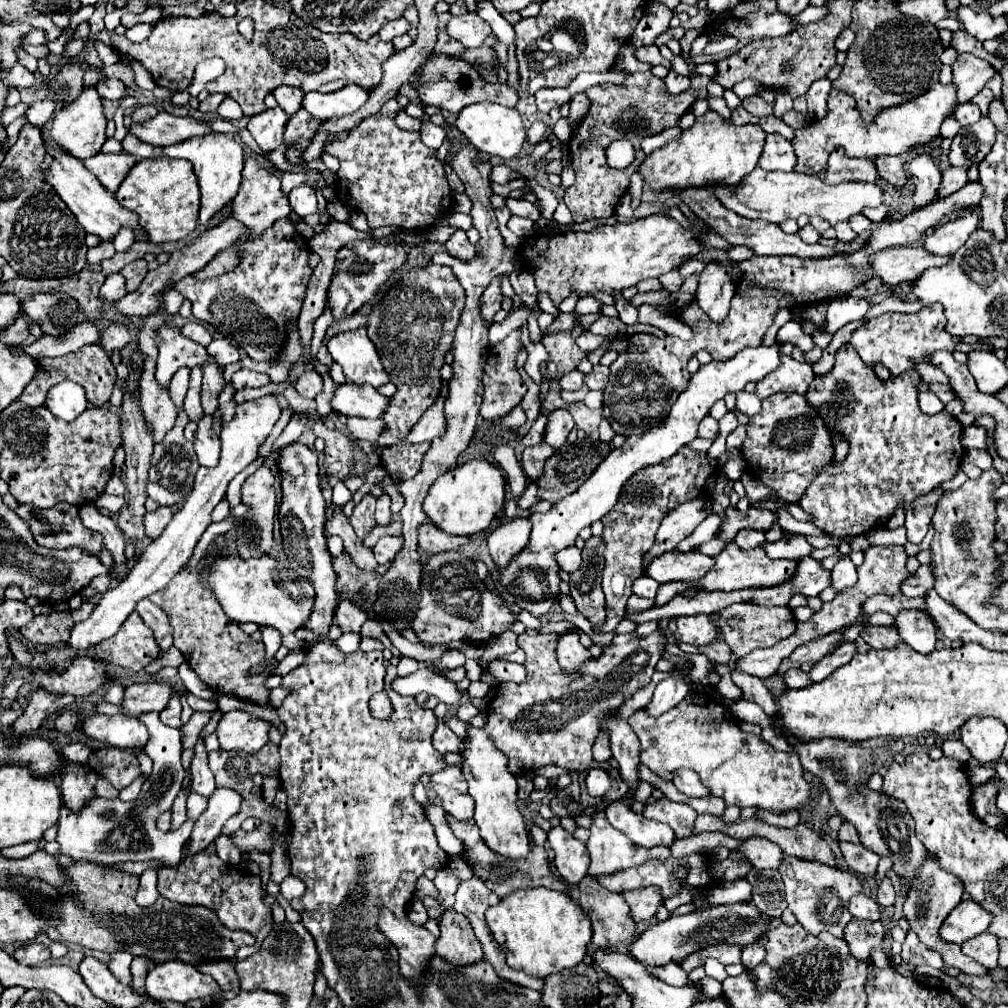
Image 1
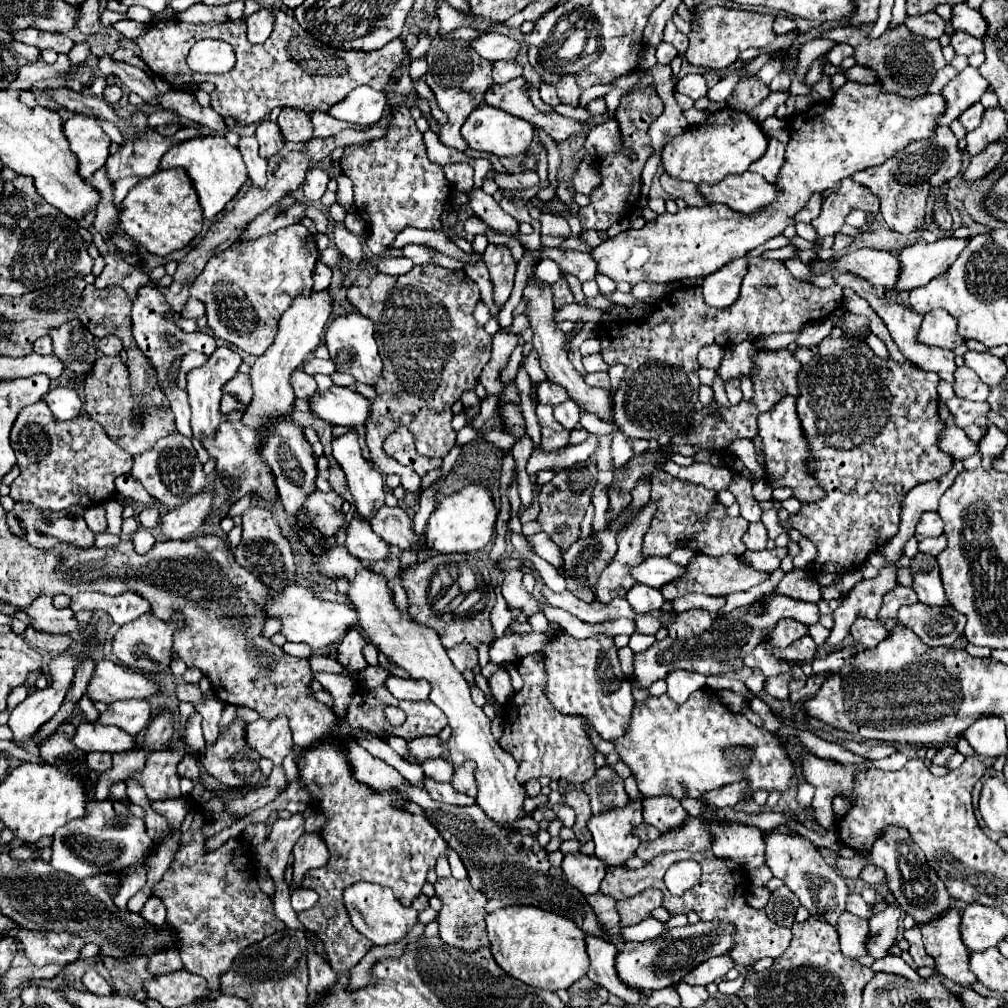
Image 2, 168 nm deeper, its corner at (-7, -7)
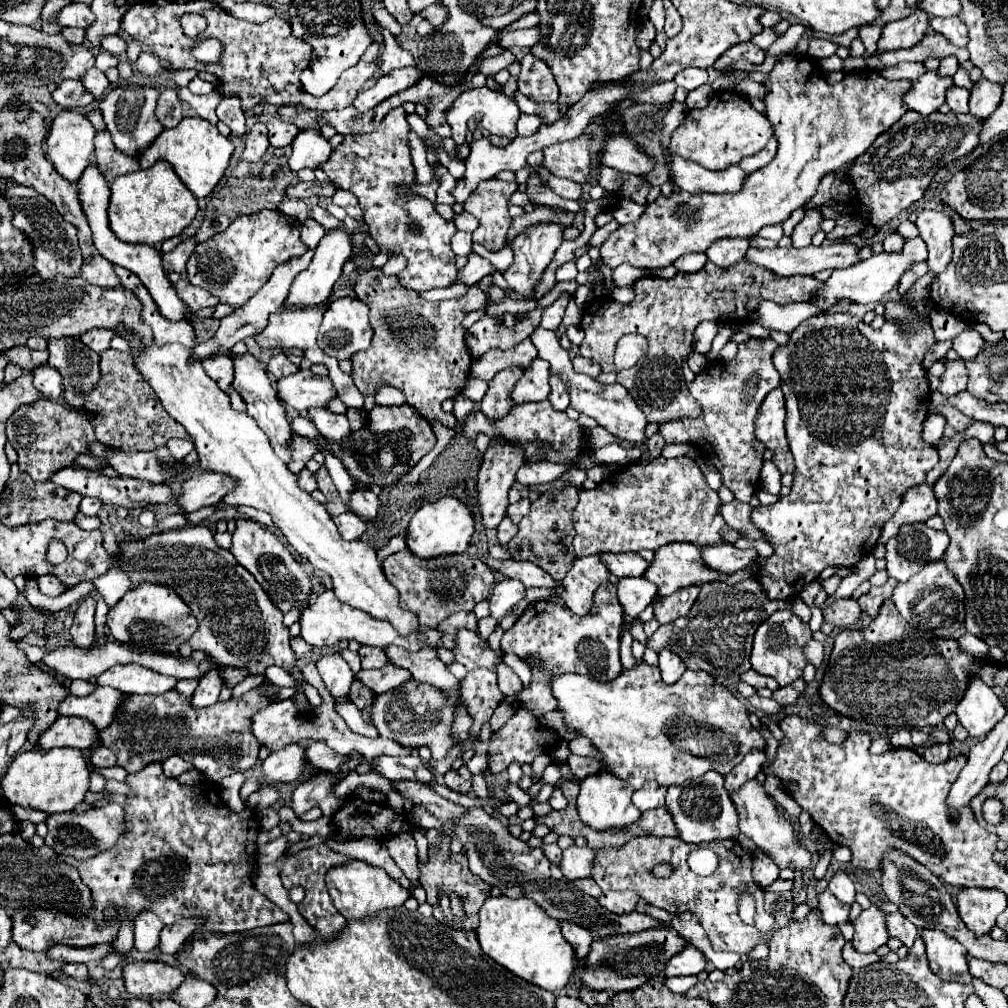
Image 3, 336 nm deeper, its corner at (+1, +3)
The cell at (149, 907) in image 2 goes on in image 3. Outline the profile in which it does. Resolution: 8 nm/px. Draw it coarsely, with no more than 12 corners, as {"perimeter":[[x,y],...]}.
{"perimeter":[[154,912],[134,920],[134,948],[150,952],[160,942],[162,922]]}

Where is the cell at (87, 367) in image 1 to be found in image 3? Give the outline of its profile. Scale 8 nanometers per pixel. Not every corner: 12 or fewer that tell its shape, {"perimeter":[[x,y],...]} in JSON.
{"perimeter":[[130,352],[100,354],[88,394],[100,442],[152,452],[190,440]]}

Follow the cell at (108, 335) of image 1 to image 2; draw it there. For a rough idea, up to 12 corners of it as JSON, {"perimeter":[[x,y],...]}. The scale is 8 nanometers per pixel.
{"perimeter":[[104,336],[96,348],[106,356],[122,352],[122,340],[116,336]]}

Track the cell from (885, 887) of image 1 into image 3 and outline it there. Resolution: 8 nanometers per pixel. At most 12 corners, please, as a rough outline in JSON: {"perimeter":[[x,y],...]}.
{"perimeter":[[874,904],[854,922],[852,944],[876,952],[886,944],[884,912]]}

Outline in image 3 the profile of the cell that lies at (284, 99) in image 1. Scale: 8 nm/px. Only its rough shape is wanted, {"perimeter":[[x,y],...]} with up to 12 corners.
{"perimeter":[[272,118],[268,126],[270,146],[284,148],[300,132],[292,122]]}

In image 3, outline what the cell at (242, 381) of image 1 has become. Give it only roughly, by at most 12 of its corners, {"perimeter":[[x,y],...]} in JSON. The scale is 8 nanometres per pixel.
{"perimeter":[[226,354],[204,358],[204,370],[226,390],[232,384],[232,360]]}

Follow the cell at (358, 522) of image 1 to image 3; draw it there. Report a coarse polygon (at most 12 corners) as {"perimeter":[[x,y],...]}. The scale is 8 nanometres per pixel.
{"perimeter":[[328,406],[308,410],[326,440],[340,444],[350,432],[348,418]]}

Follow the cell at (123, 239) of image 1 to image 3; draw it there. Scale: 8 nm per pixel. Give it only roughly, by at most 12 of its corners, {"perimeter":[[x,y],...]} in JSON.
{"perimeter":[[204,118],[164,130],[140,168],[165,159],[206,198],[228,168],[234,144]]}

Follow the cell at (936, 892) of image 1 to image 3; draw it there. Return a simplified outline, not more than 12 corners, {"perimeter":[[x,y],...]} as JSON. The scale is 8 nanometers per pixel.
{"perimeter":[[922,932],[930,970],[970,984],[968,954],[944,932]]}

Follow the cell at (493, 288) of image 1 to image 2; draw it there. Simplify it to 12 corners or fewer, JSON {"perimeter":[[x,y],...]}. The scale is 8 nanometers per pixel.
{"perimeter":[[488,244],[482,260],[498,308],[514,288],[514,258],[506,246]]}

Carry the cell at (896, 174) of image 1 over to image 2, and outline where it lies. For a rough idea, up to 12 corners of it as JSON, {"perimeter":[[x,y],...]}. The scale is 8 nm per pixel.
{"perimeter":[[948,126],[852,178],[892,230],[924,224],[928,190],[962,166]]}

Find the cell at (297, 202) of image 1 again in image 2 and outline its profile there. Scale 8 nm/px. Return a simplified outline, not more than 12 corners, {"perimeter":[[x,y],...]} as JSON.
{"perimeter":[[314,166],[302,184],[308,202],[318,202],[326,192],[328,174]]}

